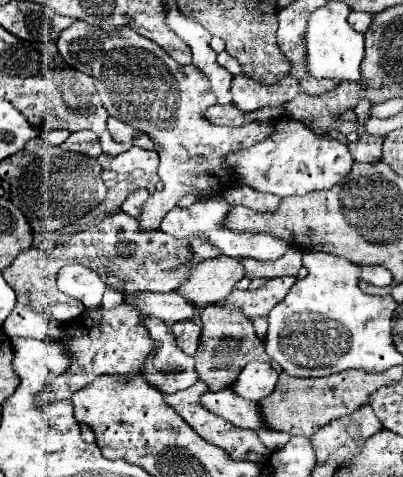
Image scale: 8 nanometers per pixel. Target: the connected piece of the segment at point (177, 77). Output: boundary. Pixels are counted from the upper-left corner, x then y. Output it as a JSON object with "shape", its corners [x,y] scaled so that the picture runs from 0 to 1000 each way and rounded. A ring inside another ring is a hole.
{"shape":[[[189,44],[179,57],[159,61],[149,82],[139,86],[149,115],[159,128],[179,140],[194,145],[213,157],[223,157],[243,174],[243,199],[253,208],[258,229],[308,254],[313,262],[357,275],[387,304],[387,317],[397,325],[397,350],[392,350],[392,371],[407,384],[402,400],[377,405],[362,426],[352,430],[352,442],[342,451],[342,476],[347,484],[392,484],[407,451],[437,430],[437,421],[457,409],[501,409],[501,413],[526,413],[541,405],[556,405],[566,392],[581,388],[581,367],[556,350],[551,329],[566,317],[586,317],[591,308],[620,308],[635,304],[640,296],[660,291],[665,283],[680,279],[680,258],[620,258],[605,266],[536,266],[511,254],[506,231],[536,218],[536,201],[521,182],[516,166],[481,145],[476,136],[447,136],[422,124],[422,115],[397,103],[387,90],[367,86],[362,78],[342,73],[328,61],[298,61],[288,69],[253,69],[253,61],[213,48],[213,44]]]}

